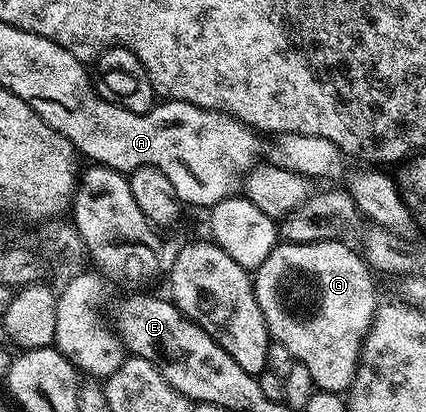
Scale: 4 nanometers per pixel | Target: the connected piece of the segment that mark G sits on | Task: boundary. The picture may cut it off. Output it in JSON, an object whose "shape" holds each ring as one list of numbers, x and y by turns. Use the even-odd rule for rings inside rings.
{"shape":[[318,240,312,244,279,242,269,258,265,258,265,262,261,262,261,266,253,272,257,306,265,316,265,326,272,341,278,347,280,344,292,356,292,361,309,370,316,389,321,392,343,394,350,388,359,365,363,339,375,317,376,277,366,259,353,249,351,244,342,244,339,240]]}

